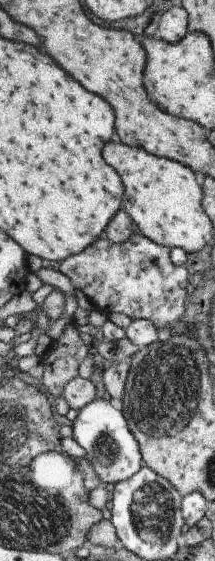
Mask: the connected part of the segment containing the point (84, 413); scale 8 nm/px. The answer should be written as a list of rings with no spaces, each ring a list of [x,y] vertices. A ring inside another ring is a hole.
[[[103,398],[93,399],[78,410],[71,424],[71,438],[86,452],[85,458],[94,469],[101,484],[115,484],[133,476],[142,466],[138,442],[128,429],[122,411]]]

